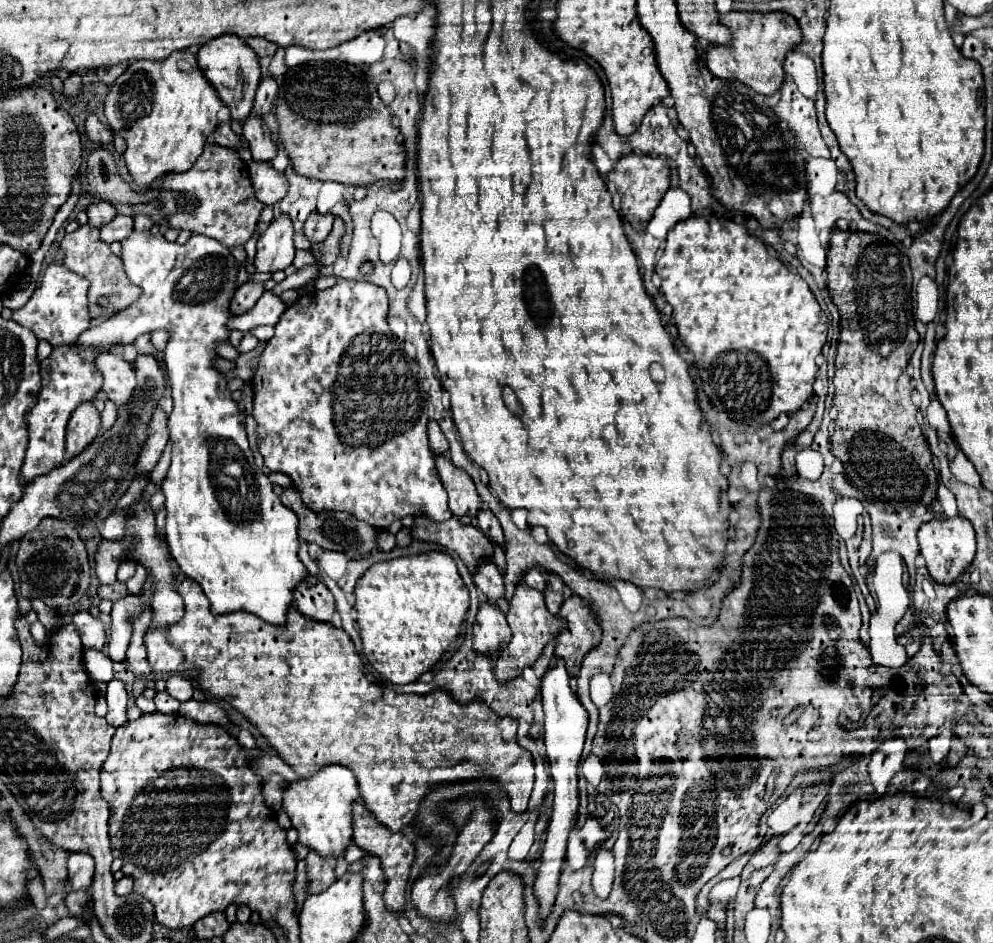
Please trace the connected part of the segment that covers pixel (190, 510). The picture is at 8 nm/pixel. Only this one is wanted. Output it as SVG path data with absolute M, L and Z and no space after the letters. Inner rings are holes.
M134 232L128 240L122 242L122 260L124 260L124 270L128 274L128 278L132 280L132 284L138 284L142 288L142 296L140 300L136 300L136 304L132 304L132 308L124 310L120 316L112 316L108 320L104 320L100 326L96 328L88 328L84 334L78 336L78 344L80 348L92 348L92 350L100 350L100 348L108 348L108 350L114 350L114 348L122 348L122 346L128 346L132 344L138 336L142 334L152 334L156 330L166 330L168 332L168 344L164 348L164 366L166 366L166 374L168 374L168 382L170 382L170 388L172 388L172 400L174 400L174 410L172 414L168 416L168 432L170 432L170 442L172 442L172 464L168 468L168 474L166 478L162 480L162 492L166 496L166 540L168 540L168 546L170 546L170 554L174 556L174 560L178 562L180 566L180 572L190 576L192 580L200 582L204 594L208 596L210 600L210 610L212 614L226 614L226 612L236 612L236 610L244 610L244 612L250 612L250 614L256 614L260 616L262 620L270 622L270 624L284 624L284 616L286 616L286 610L290 608L292 604L292 588L296 588L296 584L300 584L300 580L308 574L306 572L306 566L298 560L298 528L296 528L296 514L286 508L280 498L276 496L276 492L272 490L272 484L266 482L264 478L258 478L254 474L264 474L260 472L256 466L254 466L254 456L252 456L252 448L250 448L250 442L248 442L248 436L246 436L246 422L244 422L244 412L240 412L238 408L238 402L232 400L232 392L228 388L228 378L216 370L214 362L218 360L218 352L216 348L224 342L230 342L230 328L228 328L228 322L234 318L232 312L230 312L230 300L236 292L236 278L238 278L238 262L236 258L230 254L230 250L220 244L218 240L212 240L208 236L200 236L200 234L192 234L192 238L186 242L186 244L176 244L176 242L168 242L162 234L150 234L150 232ZM250 470L250 490L252 490L252 504L256 506L256 512L252 510L252 518L250 520L234 520L226 510L224 506L220 504L218 500L218 490L216 486L226 486L230 480L222 480L222 472L228 474L230 478L240 478L244 476L244 472Z

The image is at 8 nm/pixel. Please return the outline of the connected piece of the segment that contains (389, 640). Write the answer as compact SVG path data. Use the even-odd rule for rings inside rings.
M424 552L416 556L402 556L370 566L354 588L356 596L356 624L362 638L366 660L392 684L408 684L428 672L450 644L460 634L460 624L470 606L468 588L462 582L456 562L446 552Z

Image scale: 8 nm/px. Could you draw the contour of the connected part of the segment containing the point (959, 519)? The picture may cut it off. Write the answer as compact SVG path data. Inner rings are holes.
M938 516L926 524L920 526L918 530L918 542L920 542L920 552L926 558L926 568L930 576L936 582L950 584L952 580L958 580L958 576L968 568L968 564L974 560L976 554L976 538L974 538L974 528L964 516Z

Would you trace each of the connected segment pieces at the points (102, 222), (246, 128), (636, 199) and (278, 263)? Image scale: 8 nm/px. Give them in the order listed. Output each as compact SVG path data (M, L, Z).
M100 200L100 202L92 202L92 204L88 206L86 214L88 214L88 224L90 224L92 228L102 228L102 226L106 226L118 212L116 212L114 204Z
M250 114L242 124L242 134L250 146L254 160L272 160L276 156L276 140L272 138L272 132L266 130L264 118Z
M628 154L620 158L616 168L608 174L608 180L614 182L616 192L622 196L622 216L632 224L632 228L644 230L654 216L664 192L670 188L670 168L662 158L650 158L648 154Z
M278 214L258 240L254 258L256 272L284 270L294 260L294 228L288 214Z

